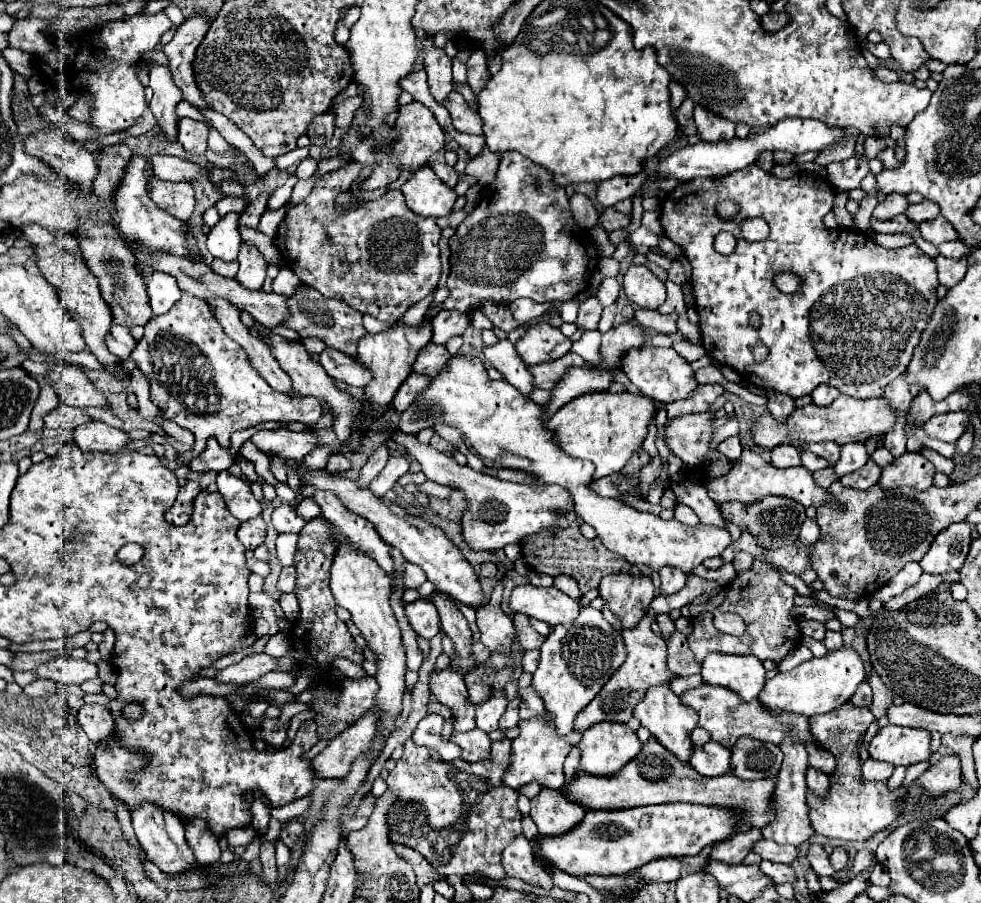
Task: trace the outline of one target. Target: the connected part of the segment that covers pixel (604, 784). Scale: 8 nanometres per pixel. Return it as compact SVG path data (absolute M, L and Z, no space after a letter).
M649 738L649 742L643 744L641 752L631 762L627 762L627 766L619 770L619 774L611 778L595 778L595 774L583 774L583 770L577 770L575 778L559 790L565 792L565 798L585 806L587 810L623 810L623 808L667 804L667 802L727 806L741 812L743 816L739 826L741 832L747 830L749 826L763 828L767 822L773 820L773 814L769 812L769 800L771 800L771 792L775 790L775 776L765 780L753 780L753 782L741 780L733 774L707 778L695 772L691 766L679 762L655 738Z

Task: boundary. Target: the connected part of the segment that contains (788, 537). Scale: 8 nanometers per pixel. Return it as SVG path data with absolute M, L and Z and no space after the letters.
M767 496L761 498L759 502L751 502L751 504L743 504L743 502L725 502L719 504L721 516L729 522L733 522L735 526L739 526L741 532L749 532L757 546L765 548L765 550L777 550L779 546L789 546L791 542L795 542L801 524L805 522L805 506L797 504L795 500L783 498L783 496Z

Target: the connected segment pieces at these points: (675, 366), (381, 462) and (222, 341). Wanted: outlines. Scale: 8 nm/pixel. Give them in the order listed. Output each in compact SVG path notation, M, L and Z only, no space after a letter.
M643 346L639 350L629 350L623 356L621 370L627 374L627 378L651 400L657 400L661 404L669 404L675 400L689 398L695 392L697 380L695 380L695 370L691 364L677 354L673 348L653 348L653 346Z
M383 442L383 444L379 444L379 446L371 452L367 464L361 468L361 476L359 476L357 482L359 482L361 486L369 486L369 482L385 468L387 460L389 460L389 446Z
M183 292L181 299L163 316L155 316L145 326L143 340L137 342L131 360L141 368L151 386L151 400L165 418L187 428L195 436L191 451L179 454L178 462L190 462L205 449L209 438L229 446L235 430L251 428L259 422L303 422L313 424L321 418L317 398L291 396L273 390L249 366L243 348L223 334L205 300Z

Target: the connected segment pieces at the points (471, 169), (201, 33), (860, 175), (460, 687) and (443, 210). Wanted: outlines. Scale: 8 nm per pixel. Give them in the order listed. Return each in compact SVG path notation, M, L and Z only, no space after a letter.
M485 145L483 152L477 158L469 160L469 164L465 168L465 174L477 178L479 186L487 186L487 184L491 184L495 180L498 167L498 153L492 153Z
M203 16L187 18L181 26L177 26L173 40L163 46L163 52L169 58L169 68L171 68L173 80L179 86L179 90L183 94L183 100L187 100L189 104L193 104L197 108L209 108L209 106L203 100L203 94L195 84L191 64L195 60L197 46L205 38L205 32L207 32L209 24L211 22Z
M853 154L843 162L831 162L827 166L827 176L833 186L839 186L839 190L859 188L859 182L865 178L865 174L869 174L869 160L865 154L861 158Z
M443 670L443 672L433 672L431 680L429 680L429 688L431 694L435 696L435 700L439 700L441 704L445 704L455 722L453 728L457 732L467 732L475 728L475 706L469 702L467 698L467 686L463 682L463 676L453 672L453 670Z
M431 166L415 170L401 186L401 192L407 206L425 218L441 218L451 214L451 208L457 200L457 194L435 176Z

